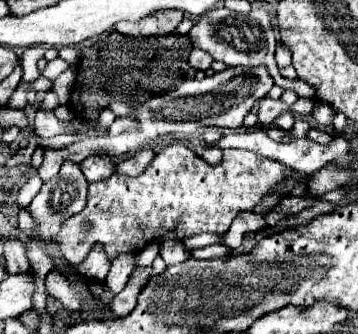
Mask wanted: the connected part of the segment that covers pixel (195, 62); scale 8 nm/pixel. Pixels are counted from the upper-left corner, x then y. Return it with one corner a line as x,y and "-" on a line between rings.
192,49
188,61
190,61
190,65
194,69
200,69
200,71
210,69
210,65
212,65
212,57
206,51
202,51
202,49

